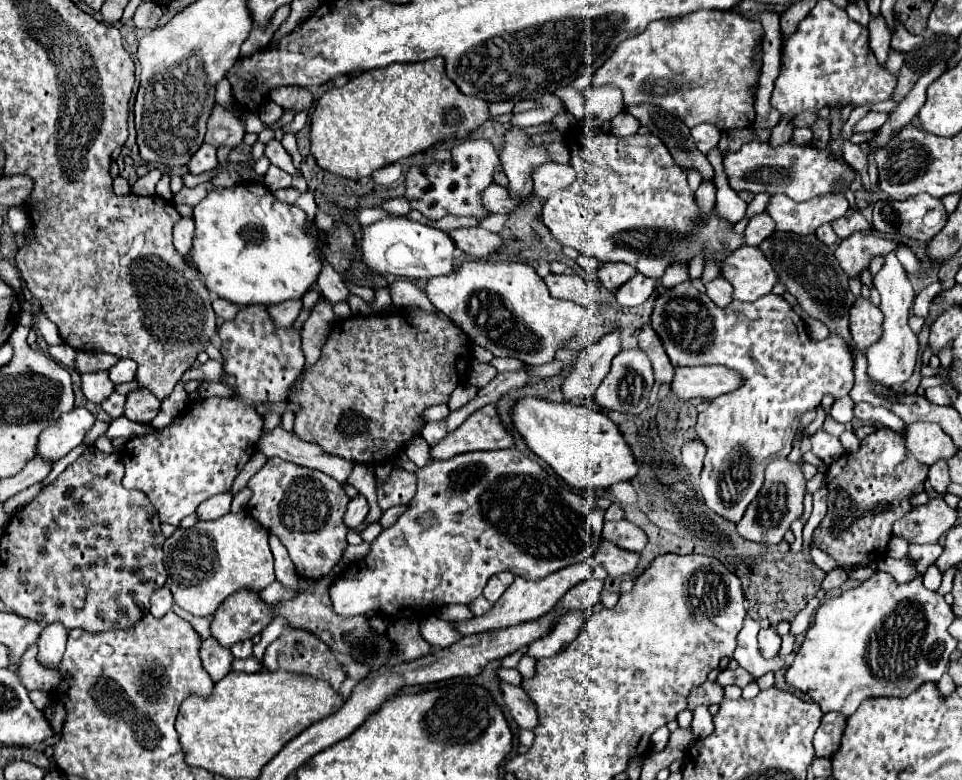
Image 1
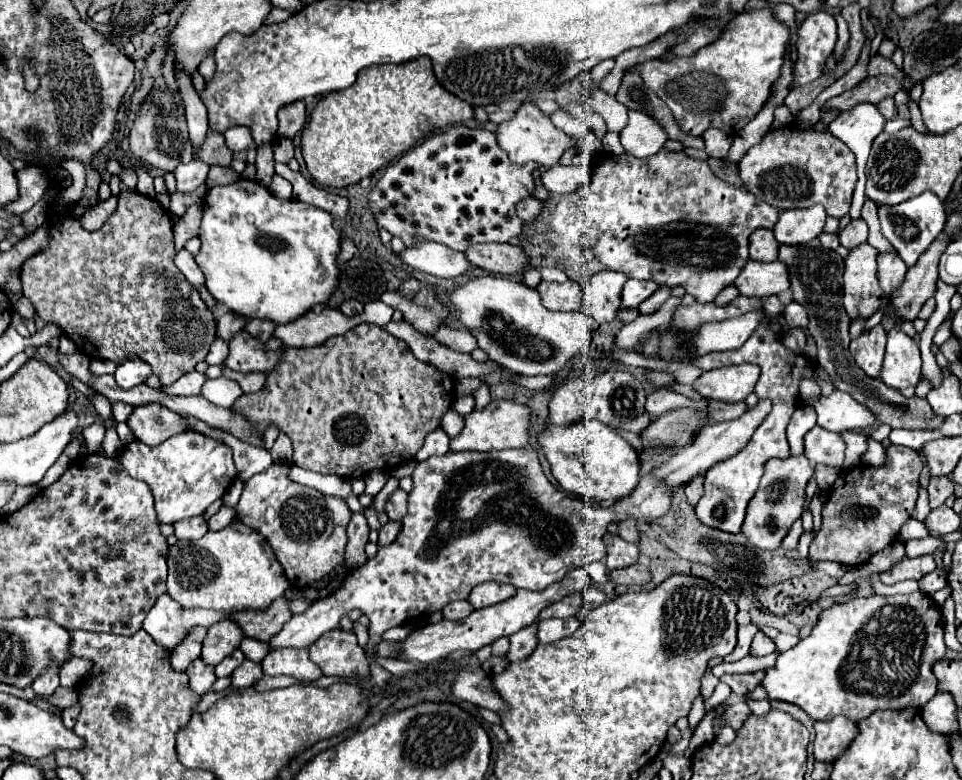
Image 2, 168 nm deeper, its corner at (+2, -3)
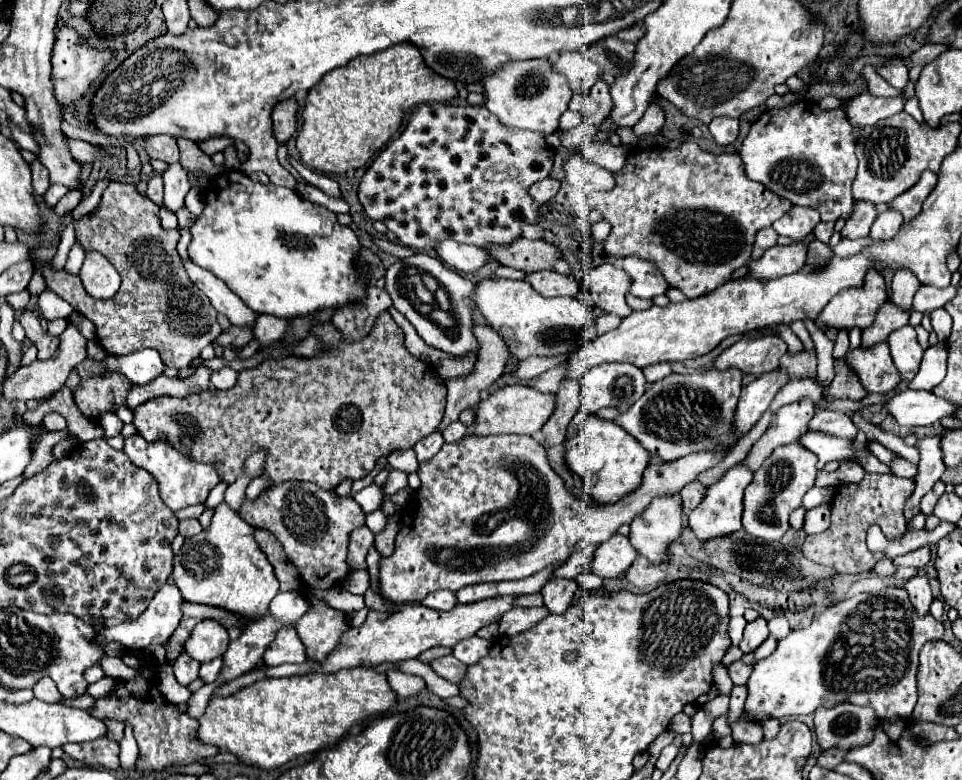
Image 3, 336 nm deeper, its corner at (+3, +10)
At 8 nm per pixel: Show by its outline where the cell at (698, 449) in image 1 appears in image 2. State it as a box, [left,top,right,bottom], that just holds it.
[685,476,703,506]

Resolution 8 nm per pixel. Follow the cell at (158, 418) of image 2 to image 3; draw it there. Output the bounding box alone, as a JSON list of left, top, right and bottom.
[132,311,446,489]

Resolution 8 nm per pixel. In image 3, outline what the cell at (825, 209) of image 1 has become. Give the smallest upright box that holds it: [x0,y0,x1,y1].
[774,205,820,241]

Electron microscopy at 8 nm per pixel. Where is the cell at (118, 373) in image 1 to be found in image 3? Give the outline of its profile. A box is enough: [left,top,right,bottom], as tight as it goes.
[102,349,164,385]

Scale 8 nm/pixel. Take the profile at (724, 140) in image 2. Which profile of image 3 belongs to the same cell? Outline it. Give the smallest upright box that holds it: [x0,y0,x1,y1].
[710,117,738,145]

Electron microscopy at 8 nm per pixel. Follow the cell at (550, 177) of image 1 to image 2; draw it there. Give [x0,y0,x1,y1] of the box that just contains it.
[541,164,581,194]

